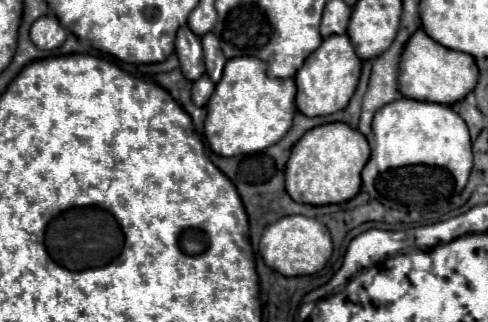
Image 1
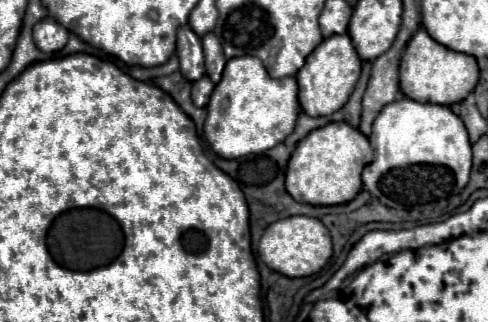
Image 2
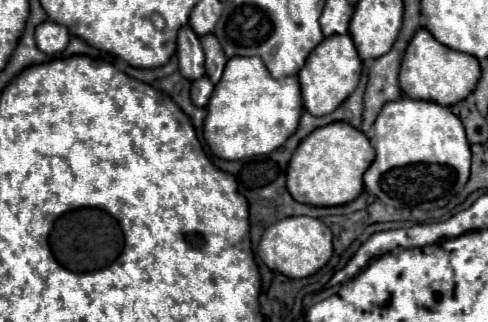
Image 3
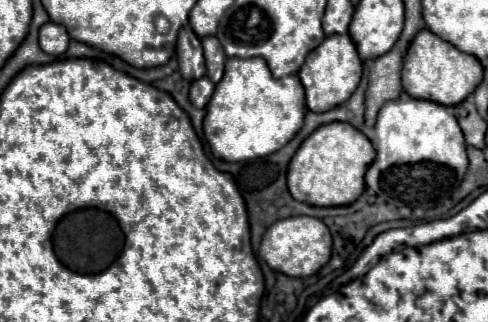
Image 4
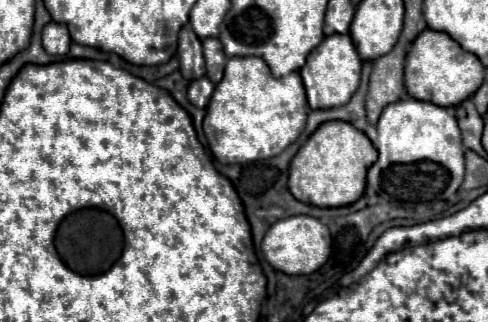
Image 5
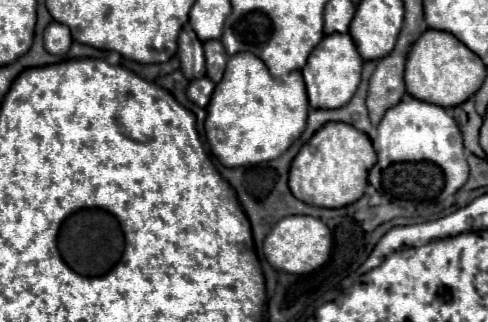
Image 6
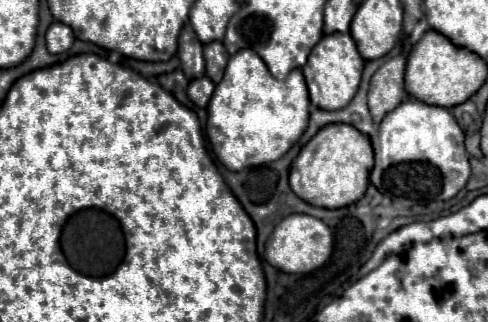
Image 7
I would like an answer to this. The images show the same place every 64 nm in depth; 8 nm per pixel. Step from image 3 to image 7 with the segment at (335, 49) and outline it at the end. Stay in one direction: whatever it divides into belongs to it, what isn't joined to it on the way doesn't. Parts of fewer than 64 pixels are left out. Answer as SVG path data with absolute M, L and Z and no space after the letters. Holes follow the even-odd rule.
M336 32L336 34L324 36L320 40L320 44L316 44L316 48L312 48L312 52L308 56L308 64L302 68L312 106L322 108L322 110L344 108L344 104L348 104L352 100L352 96L356 94L356 88L358 88L360 76L362 76L362 68L364 68L364 60L358 54L356 44L350 34Z

